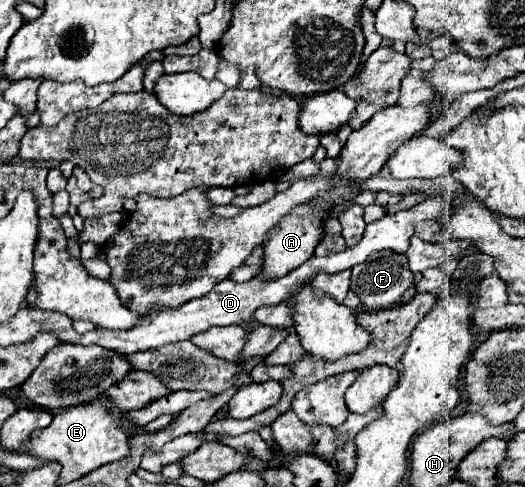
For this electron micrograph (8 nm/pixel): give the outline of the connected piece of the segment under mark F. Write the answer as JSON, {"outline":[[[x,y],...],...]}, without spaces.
{"outline":[[[381,251],[381,255],[373,255],[369,263],[355,265],[351,275],[351,289],[371,311],[393,307],[399,301],[399,297],[405,293],[405,289],[409,289],[411,285],[413,285],[413,273],[409,269],[407,257],[403,253],[393,253],[393,251]]]}

